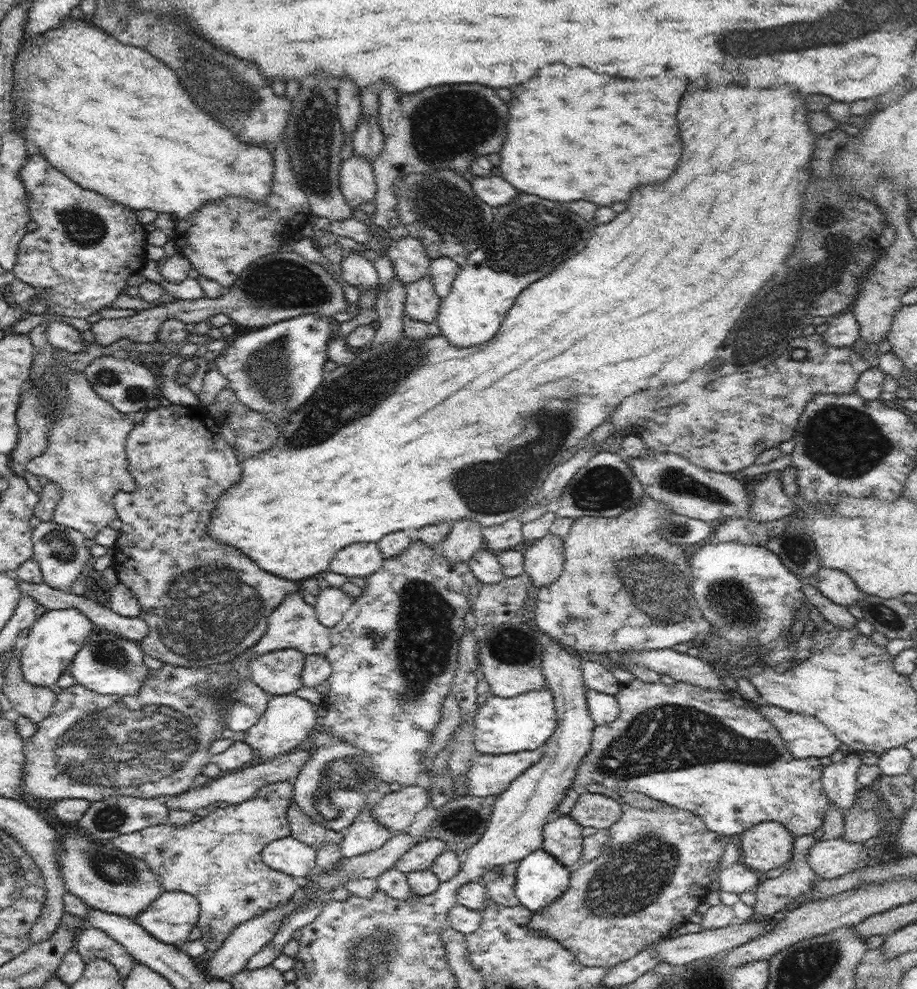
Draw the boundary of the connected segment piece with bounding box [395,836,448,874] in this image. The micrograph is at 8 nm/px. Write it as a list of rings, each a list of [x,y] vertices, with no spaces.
[[[424,837],[398,859],[395,868],[404,874],[430,869],[432,863],[447,848],[448,842],[438,840],[436,837]]]

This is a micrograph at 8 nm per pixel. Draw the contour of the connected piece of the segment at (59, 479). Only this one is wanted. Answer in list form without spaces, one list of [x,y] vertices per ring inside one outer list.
[[[49,345],[38,352],[35,351],[29,382],[25,387],[30,388],[37,385],[43,374],[52,369],[61,376],[61,381],[65,382],[67,395],[57,402],[57,408],[55,408],[57,419],[48,433],[48,449],[41,456],[33,458],[26,465],[25,470],[37,477],[45,476],[50,482],[61,488],[61,499],[53,514],[54,522],[80,531],[85,538],[95,538],[102,528],[108,527],[117,519],[113,501],[116,492],[124,490],[124,486],[128,486],[128,484],[134,486],[134,475],[128,470],[126,441],[135,423],[130,420],[128,414],[116,410],[109,402],[100,398],[83,372],[68,371],[67,366],[55,358],[54,347]]]

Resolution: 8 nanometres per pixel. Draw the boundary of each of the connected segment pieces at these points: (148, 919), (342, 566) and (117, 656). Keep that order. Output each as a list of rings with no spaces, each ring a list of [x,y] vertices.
[[[162,891],[162,894],[134,919],[152,938],[180,945],[190,936],[194,924],[199,920],[200,911],[200,903],[192,894]]]
[[[354,542],[335,554],[329,562],[329,571],[347,577],[366,577],[374,574],[384,561],[384,555],[376,543]]]
[[[93,627],[90,638],[74,656],[70,672],[77,684],[104,696],[134,695],[142,689],[142,683],[151,670],[144,664],[144,654],[137,641],[128,640],[108,630]]]

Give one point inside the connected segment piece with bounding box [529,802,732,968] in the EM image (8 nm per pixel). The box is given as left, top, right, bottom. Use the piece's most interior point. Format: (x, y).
(655, 870)

